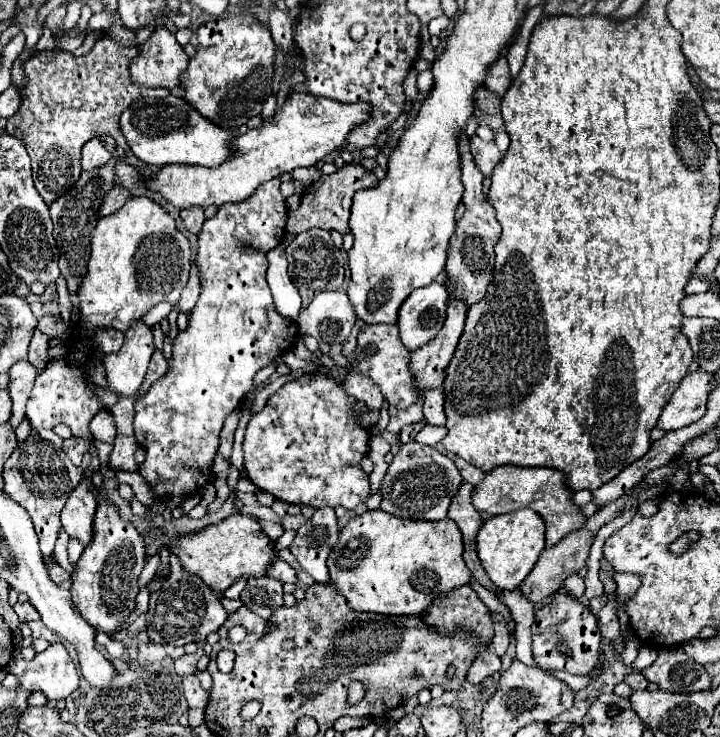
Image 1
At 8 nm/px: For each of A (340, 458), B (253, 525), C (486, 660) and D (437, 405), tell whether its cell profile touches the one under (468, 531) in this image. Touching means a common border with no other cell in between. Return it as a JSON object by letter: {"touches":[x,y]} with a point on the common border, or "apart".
{"A":"apart","B":"apart","C":"apart","D":"apart"}

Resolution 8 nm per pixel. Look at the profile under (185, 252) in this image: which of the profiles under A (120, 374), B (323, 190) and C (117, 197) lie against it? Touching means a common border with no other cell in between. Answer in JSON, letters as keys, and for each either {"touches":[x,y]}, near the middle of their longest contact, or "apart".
{"A":{"touches":[131,324]},"B":"apart","C":{"touches":[118,208]}}

